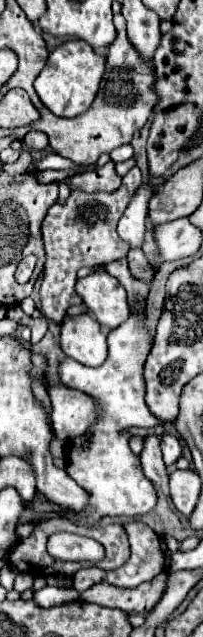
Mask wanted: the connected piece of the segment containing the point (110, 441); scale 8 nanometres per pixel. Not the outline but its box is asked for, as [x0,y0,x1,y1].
[60,307,160,525]

